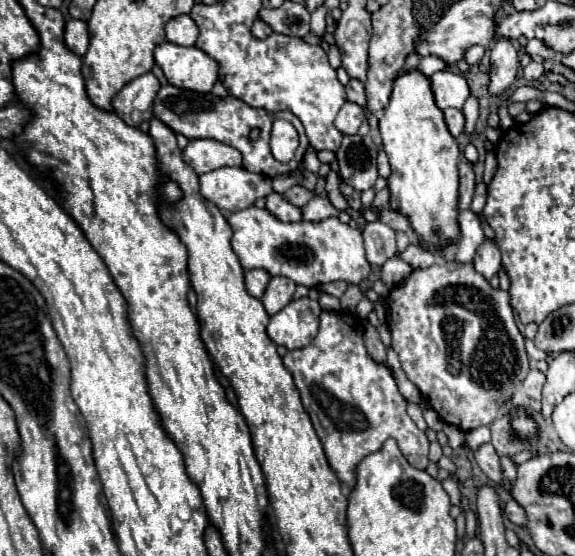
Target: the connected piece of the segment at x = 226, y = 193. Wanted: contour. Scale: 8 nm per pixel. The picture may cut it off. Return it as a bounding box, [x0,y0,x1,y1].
[199,167,271,215]

